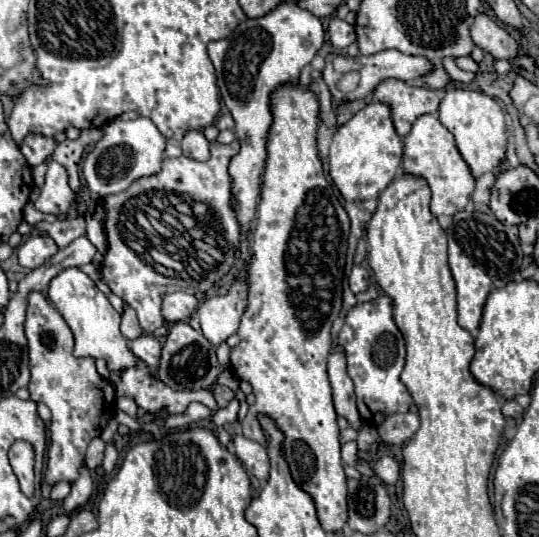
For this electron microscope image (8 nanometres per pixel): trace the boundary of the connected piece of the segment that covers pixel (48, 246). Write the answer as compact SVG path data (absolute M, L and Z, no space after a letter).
M29 236L25 240L25 244L21 244L17 248L17 254L19 254L19 264L23 268L29 268L29 270L35 270L39 266L43 266L43 262L47 262L47 258L51 258L51 254L55 254L57 244L53 242L51 236L43 238L43 236Z

